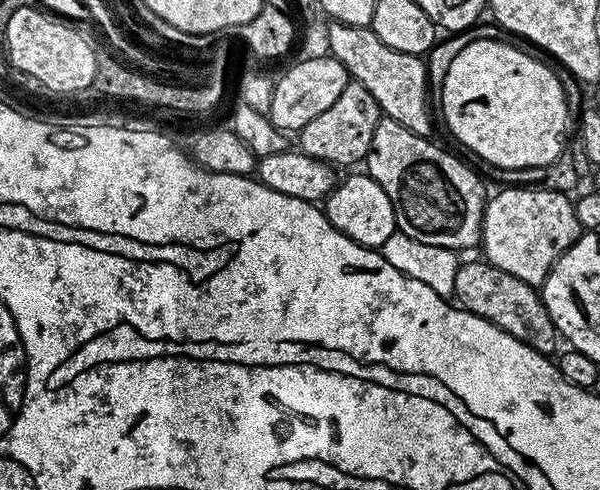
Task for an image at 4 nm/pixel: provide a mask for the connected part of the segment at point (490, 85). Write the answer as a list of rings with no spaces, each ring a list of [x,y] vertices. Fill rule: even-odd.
[[[488,36],[476,39],[476,43],[468,43],[468,47],[452,59],[452,67],[446,69],[440,90],[442,117],[451,135],[480,160],[487,161],[487,166],[529,171],[553,165],[563,156],[562,136],[566,133],[566,120],[570,117],[562,81],[541,61],[541,56],[533,57],[502,40]]]

